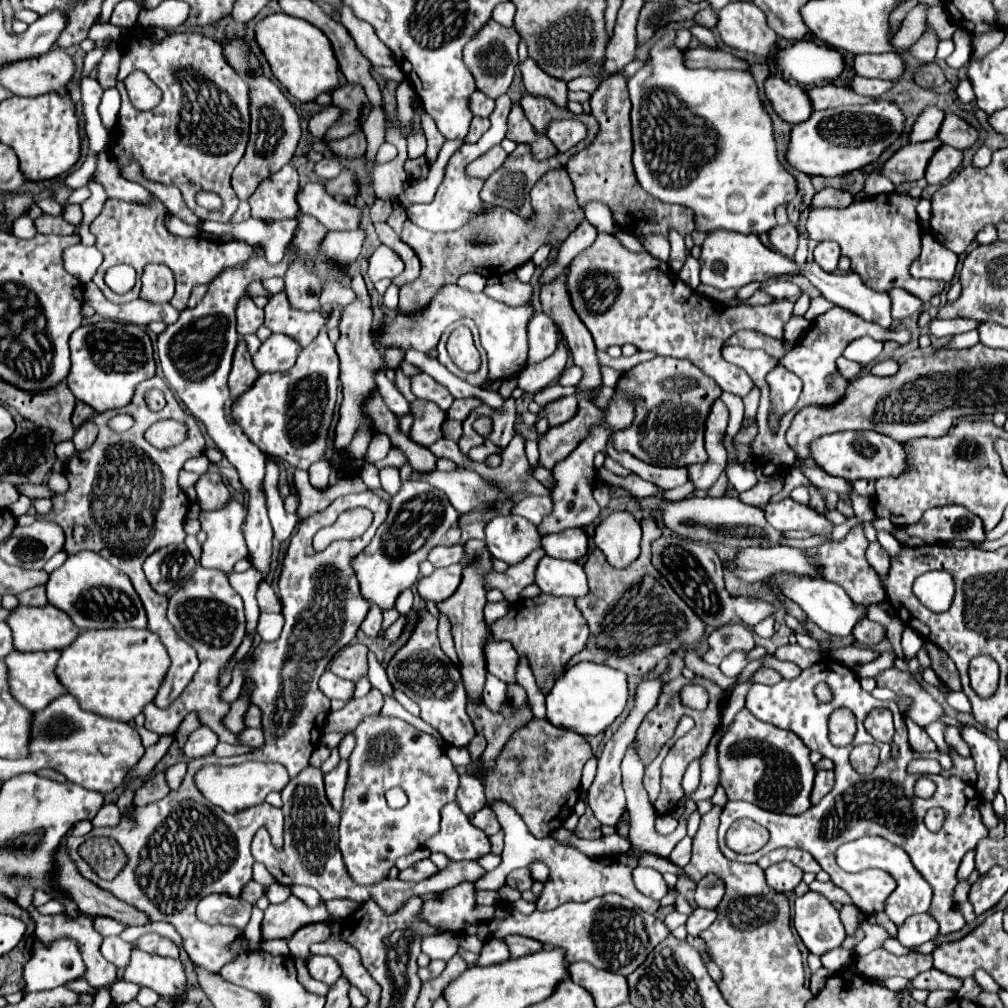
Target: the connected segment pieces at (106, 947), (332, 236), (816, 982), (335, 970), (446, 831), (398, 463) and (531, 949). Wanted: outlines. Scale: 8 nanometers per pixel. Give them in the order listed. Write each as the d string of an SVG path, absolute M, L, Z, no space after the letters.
M106 936L102 942L102 956L116 968L126 968L132 952L132 944L124 942L120 936Z
M362 228L354 232L328 232L320 250L336 264L348 268L358 258L364 240L366 240L366 230Z
M820 968L818 972L812 974L812 978L810 978L810 990L812 990L812 994L818 994L818 992L824 988L824 982L826 982L826 978L828 978L830 974L832 974L832 972L826 970L826 968Z
M312 954L308 958L308 970L310 970L312 978L322 980L328 986L332 986L332 982L336 982L342 976L342 970L340 970L338 962L332 956L316 956L316 954Z
M456 802L442 808L442 828L426 842L430 852L442 852L450 860L478 860L490 852L488 836L470 824Z
M392 448L390 452L388 452L388 456L375 464L375 466L380 470L384 468L384 466L396 466L396 468L402 468L404 464L408 462L408 458L404 456L404 452L400 450L400 448Z
M512 934L512 936L504 938L504 942L508 944L512 958L522 958L522 956L528 956L528 954L534 954L534 952L542 950L542 944L538 940L524 938L524 936L518 936L518 934Z

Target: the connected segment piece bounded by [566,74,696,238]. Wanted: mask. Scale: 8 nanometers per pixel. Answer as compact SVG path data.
M614 74L606 78L598 90L590 98L592 116L598 120L600 130L590 146L570 156L566 170L574 182L578 204L584 202L604 202L612 210L612 218L616 226L634 236L660 234L668 238L668 230L676 230L682 236L688 236L696 230L692 210L684 206L664 204L652 196L648 196L642 186L636 182L636 174L632 170L632 132L630 132L630 98L626 88L626 78L622 74Z

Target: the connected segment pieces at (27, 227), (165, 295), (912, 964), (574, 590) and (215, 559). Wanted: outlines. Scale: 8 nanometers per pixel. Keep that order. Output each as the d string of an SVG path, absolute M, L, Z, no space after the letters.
M20 216L14 226L12 226L12 234L18 236L18 238L32 238L36 234L36 228L34 228L34 222L30 216Z
M148 264L142 274L142 292L140 298L148 302L170 302L174 296L174 276L168 266L160 264Z
M884 948L874 950L862 958L856 960L854 970L866 978L890 978L890 976L902 976L906 980L914 978L920 972L926 972L932 968L932 954L908 954L908 956L896 956L886 952Z
M544 556L536 568L536 584L544 594L580 598L588 594L586 574L580 562Z
M234 498L224 510L202 512L200 522L206 532L206 542L202 546L204 568L216 568L222 572L232 572L232 566L248 556L244 534L240 526L246 518L246 506Z

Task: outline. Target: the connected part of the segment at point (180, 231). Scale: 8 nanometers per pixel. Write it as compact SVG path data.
M168 216L168 218L166 218L166 224L168 224L168 230L170 230L172 234L176 234L176 236L194 238L194 236L200 234L200 228L198 228L198 226L190 226L190 224L174 218L174 216Z

